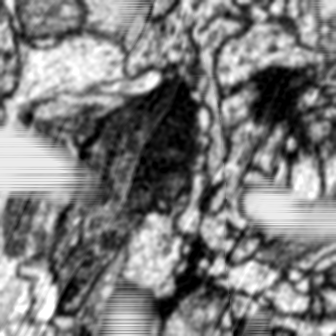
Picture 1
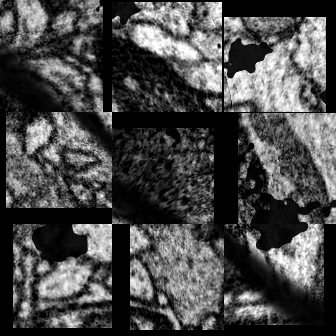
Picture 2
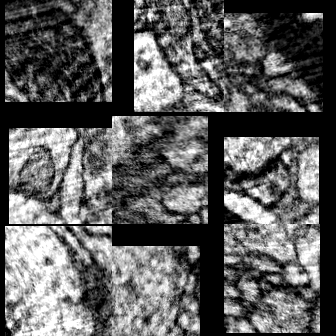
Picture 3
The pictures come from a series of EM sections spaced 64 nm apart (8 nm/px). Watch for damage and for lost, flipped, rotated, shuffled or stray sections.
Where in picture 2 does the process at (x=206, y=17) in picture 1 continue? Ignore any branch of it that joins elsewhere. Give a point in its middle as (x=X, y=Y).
(x=29, y=35)

